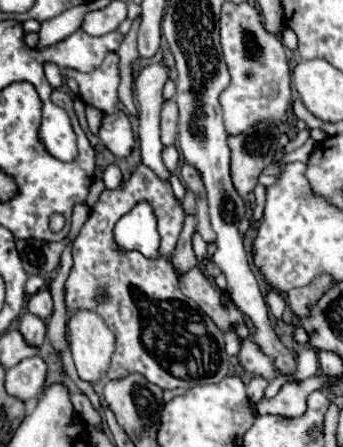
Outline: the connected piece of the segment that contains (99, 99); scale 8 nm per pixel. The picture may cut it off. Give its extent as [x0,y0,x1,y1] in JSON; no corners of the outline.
[63,53,119,113]

